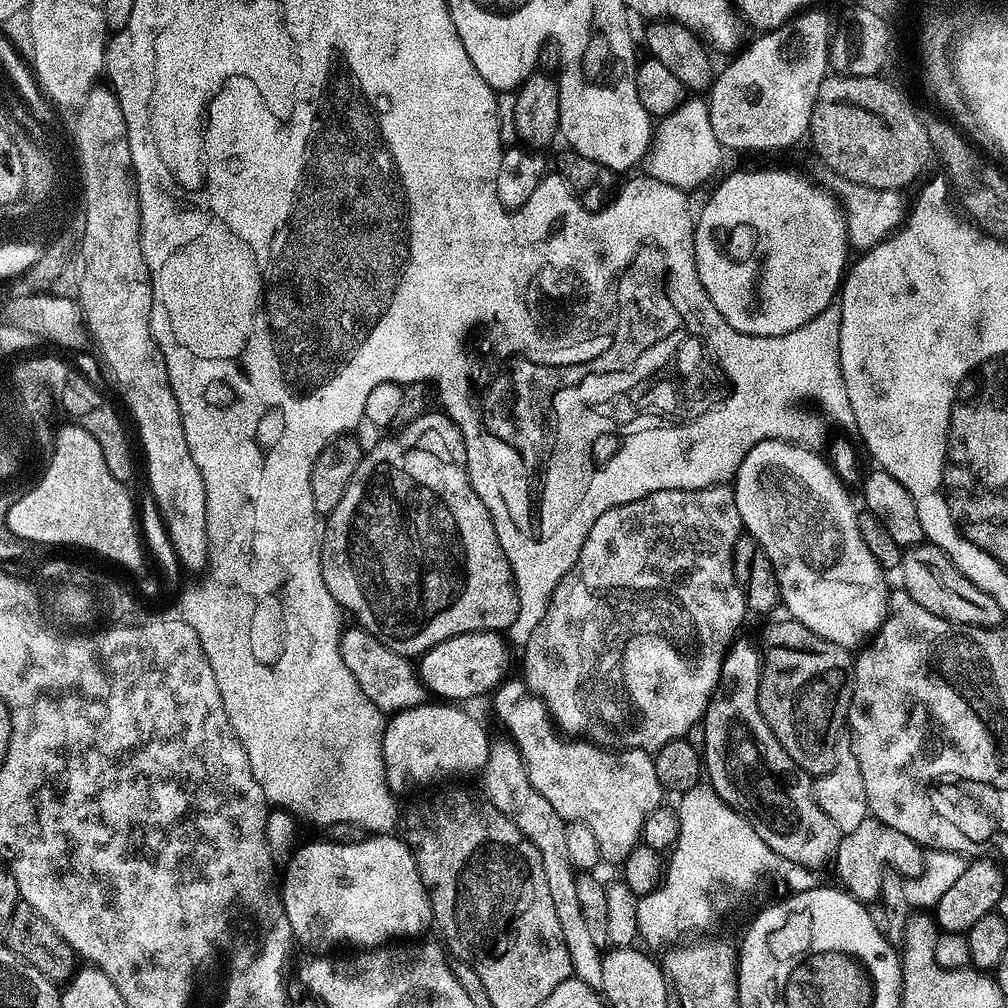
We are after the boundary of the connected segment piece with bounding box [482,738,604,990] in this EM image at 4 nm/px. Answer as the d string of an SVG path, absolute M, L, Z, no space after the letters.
M503 738L491 745L488 749L488 764L484 767L482 779L484 779L483 795L494 805L499 812L511 816L512 820L522 830L528 840L538 846L542 854L542 864L546 866L546 878L550 882L550 894L554 898L554 908L558 910L558 922L562 926L562 936L566 946L570 950L570 960L575 979L586 982L591 988L599 990L602 986L602 948L596 945L596 936L593 925L589 924L582 914L579 905L575 880L577 873L570 862L570 854L567 850L566 822L534 790L530 778L526 774L526 766L522 762L520 752L511 739Z

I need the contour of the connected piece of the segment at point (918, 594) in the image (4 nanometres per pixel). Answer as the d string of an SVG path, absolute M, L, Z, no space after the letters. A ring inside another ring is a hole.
M925 542L907 549L900 557L898 575L904 583L901 584L903 591L908 592L910 598L914 598L914 602L922 606L922 610L930 610L930 614L938 614L938 618L946 618L952 624L973 624L979 628L998 628L1005 623L1006 613L1000 609L998 602L994 602L994 598L990 598L986 590L978 590L978 586L974 586L974 582L970 582L970 578L966 578L966 574L962 574L958 566L954 566L950 557L933 544Z

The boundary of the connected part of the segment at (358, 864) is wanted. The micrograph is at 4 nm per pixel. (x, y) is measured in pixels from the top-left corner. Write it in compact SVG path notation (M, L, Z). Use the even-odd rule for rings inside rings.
M372 834L362 842L354 842L353 844L338 844L331 839L325 838L321 844L304 844L300 849L297 847L287 859L289 859L288 865L282 868L282 883L279 885L280 901L284 903L286 918L290 918L290 930L292 931L293 941L295 941L299 947L301 944L302 947L309 948L312 952L320 952L316 954L328 954L331 948L336 948L339 944L353 944L353 949L356 950L375 950L381 946L387 945L389 942L399 941L401 938L419 937L416 935L418 935L427 924L431 925L433 923L432 901L428 898L428 891L424 888L416 860L412 857L412 849L404 843L399 835Z

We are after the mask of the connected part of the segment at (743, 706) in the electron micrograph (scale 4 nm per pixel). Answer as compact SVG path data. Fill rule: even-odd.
M737 639L728 649L720 671L720 681L716 683L716 692L704 711L702 721L705 728L702 764L706 769L706 780L739 816L744 816L746 822L750 822L754 834L758 834L758 838L762 838L762 842L766 842L770 850L774 850L791 864L820 870L827 860L829 863L835 857L842 833L840 827L822 810L822 806L818 806L813 777L796 767L790 754L782 750L782 742L774 738L766 718L762 718L758 702L761 663L761 649L757 645L755 648L748 640Z

